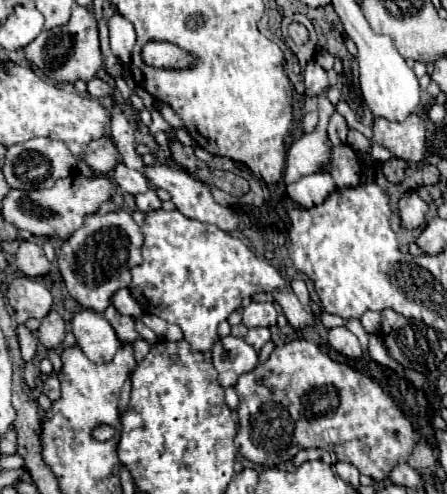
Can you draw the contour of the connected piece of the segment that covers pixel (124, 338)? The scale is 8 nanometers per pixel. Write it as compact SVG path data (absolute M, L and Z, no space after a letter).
M110 305L104 311L104 317L110 321L110 325L114 327L114 331L116 331L116 335L118 335L118 339L122 343L132 343L132 341L136 341L140 337L136 333L136 329L134 329L134 319L132 317L126 317L126 315L120 315L114 305Z

